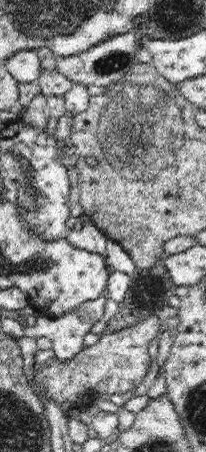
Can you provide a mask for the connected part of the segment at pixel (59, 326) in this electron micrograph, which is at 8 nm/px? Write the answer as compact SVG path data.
M107 296L97 298L93 302L85 302L75 310L61 317L46 317L40 314L36 322L23 330L26 337L44 337L52 340L53 358L57 358L60 364L69 364L71 360L75 360L79 356L79 352L83 350L83 336L89 333L90 329L103 318L104 306Z

